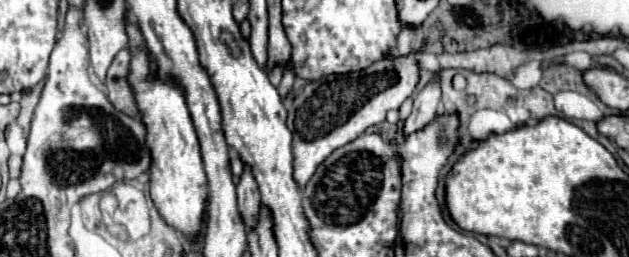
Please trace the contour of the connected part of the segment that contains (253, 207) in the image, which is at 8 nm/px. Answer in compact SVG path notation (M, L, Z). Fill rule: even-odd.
M244 166L242 178L236 186L238 190L238 210L240 216L246 224L246 230L254 228L254 216L258 216L258 208L260 208L260 194L258 194L258 184L250 174L250 168Z

